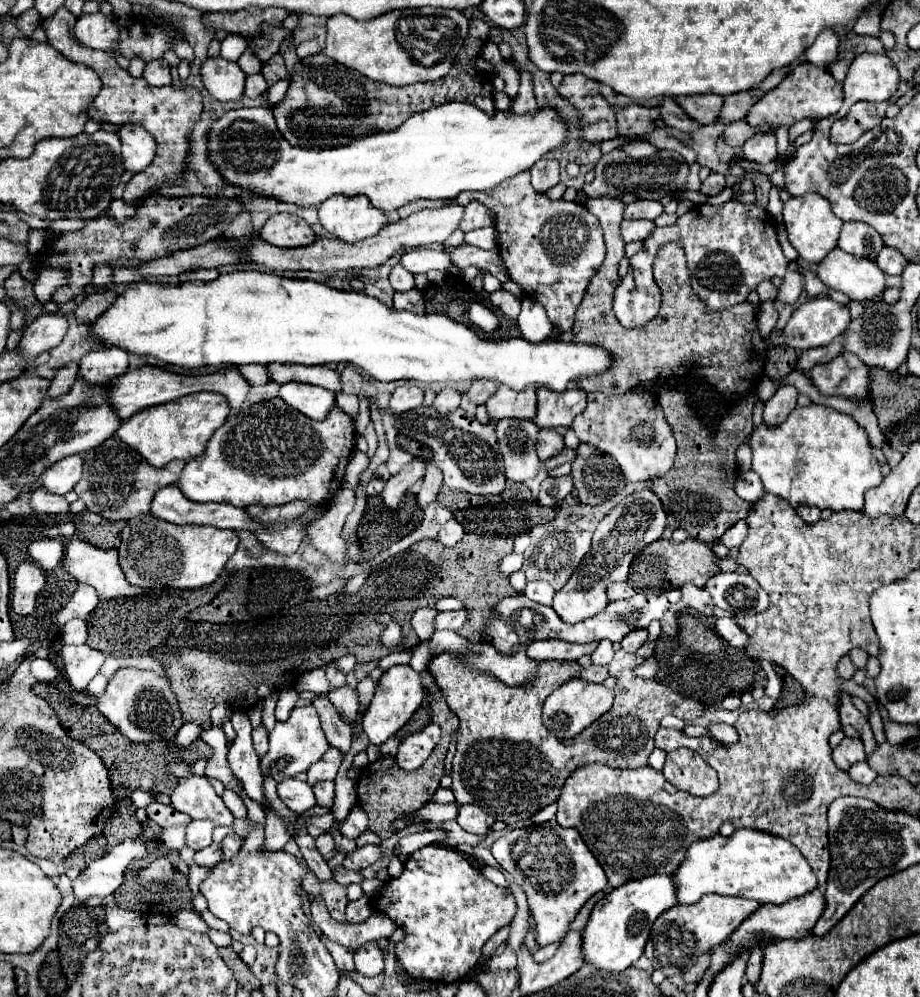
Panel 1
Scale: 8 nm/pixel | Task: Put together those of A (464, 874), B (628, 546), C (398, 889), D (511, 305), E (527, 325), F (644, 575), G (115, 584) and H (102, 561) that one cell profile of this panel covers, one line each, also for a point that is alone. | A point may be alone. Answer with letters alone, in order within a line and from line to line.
A C
B
D
E
F
G H

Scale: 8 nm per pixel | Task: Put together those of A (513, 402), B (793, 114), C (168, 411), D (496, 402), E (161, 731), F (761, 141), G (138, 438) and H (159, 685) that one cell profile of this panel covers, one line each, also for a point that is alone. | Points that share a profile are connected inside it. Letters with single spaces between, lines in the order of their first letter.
A D
B
C G
E H
F

